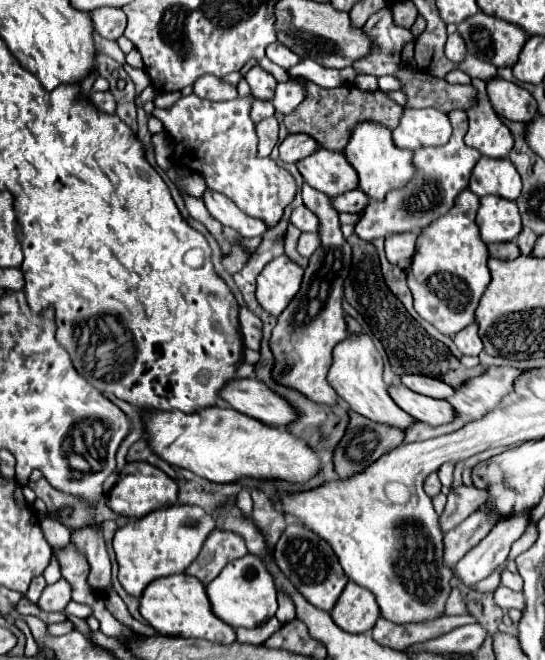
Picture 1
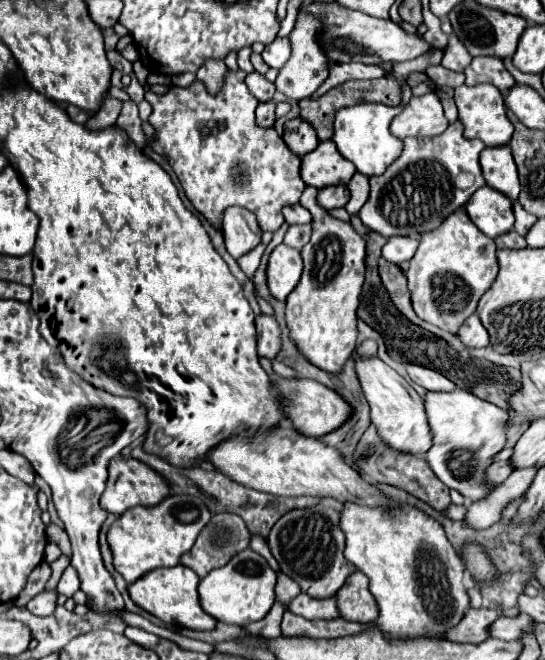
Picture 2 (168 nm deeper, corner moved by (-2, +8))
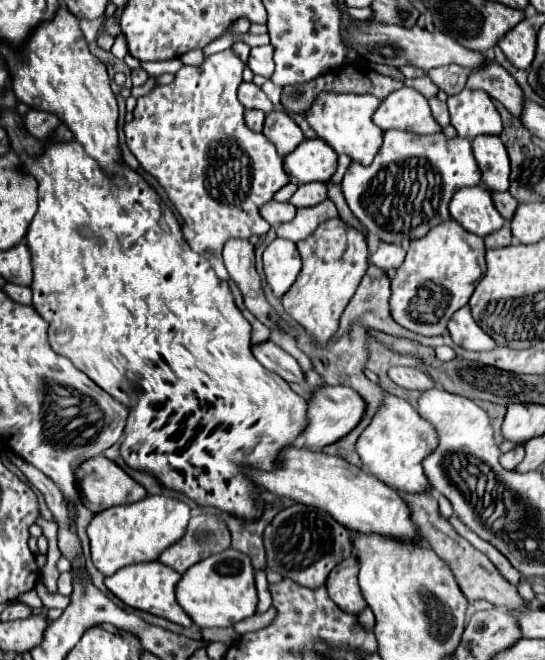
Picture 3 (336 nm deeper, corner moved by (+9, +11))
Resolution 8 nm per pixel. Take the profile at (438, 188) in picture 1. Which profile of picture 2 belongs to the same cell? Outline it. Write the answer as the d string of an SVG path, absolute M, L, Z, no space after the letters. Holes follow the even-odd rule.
M456 120L440 136L404 140L404 152L396 160L396 164L392 164L382 176L374 176L370 180L370 198L358 214L364 226L386 238L390 236L418 238L422 232L438 228L448 214L464 206L468 198L480 186L484 186L478 156L486 146L480 144L480 140L464 138L462 132L464 126L460 120ZM462 172L474 176L472 186L468 188L456 186L456 178Z

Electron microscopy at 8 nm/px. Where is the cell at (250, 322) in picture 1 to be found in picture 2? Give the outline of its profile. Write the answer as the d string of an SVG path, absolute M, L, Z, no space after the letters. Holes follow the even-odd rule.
M258 314L254 324L256 324L258 354L272 360L280 350L280 328L278 328L274 316L268 316L268 314Z

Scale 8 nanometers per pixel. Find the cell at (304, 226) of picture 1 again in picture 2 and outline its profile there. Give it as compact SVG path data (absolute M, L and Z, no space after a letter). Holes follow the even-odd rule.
M294 204L294 206L286 206L282 210L284 218L288 224L310 224L312 222L312 214L302 206L302 204Z

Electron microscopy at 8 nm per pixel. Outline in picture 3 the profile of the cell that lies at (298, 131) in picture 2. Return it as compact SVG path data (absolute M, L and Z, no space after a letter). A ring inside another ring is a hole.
M285 111L269 113L265 117L263 133L277 147L279 155L287 155L305 139L301 127Z

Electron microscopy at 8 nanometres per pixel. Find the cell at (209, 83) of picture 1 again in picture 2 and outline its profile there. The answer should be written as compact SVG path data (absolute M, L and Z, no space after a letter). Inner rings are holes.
M210 60L210 62L204 62L204 66L196 72L196 78L206 84L210 94L216 94L224 84L226 72L228 72L228 68L222 60Z

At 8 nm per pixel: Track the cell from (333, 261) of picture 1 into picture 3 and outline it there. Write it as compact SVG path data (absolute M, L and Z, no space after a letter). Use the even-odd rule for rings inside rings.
M335 217L321 223L315 233L311 233L311 237L299 241L297 249L303 259L303 269L295 285L283 295L283 307L297 323L307 329L313 339L325 343L337 331L339 317L355 295L369 267L369 249L365 235L347 225L341 217Z

